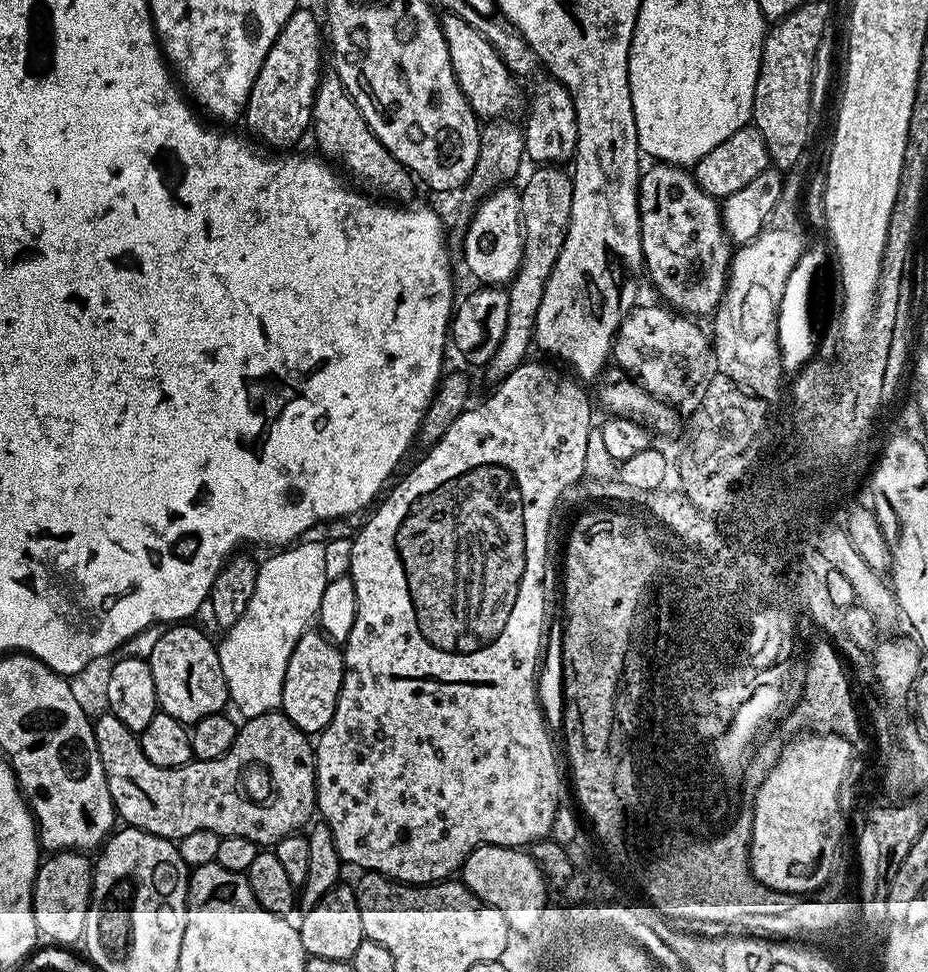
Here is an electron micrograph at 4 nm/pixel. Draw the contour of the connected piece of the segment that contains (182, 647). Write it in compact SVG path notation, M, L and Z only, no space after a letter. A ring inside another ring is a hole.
M176 622L165 627L164 632L152 644L152 653L146 656L150 670L154 674L154 690L159 711L170 714L170 718L178 718L185 726L198 723L210 714L224 712L229 707L228 687L222 674L222 662L217 645L200 628L195 628L192 622Z

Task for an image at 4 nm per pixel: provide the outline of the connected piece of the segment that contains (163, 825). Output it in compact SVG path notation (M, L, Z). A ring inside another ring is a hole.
M107 710L101 712L101 716L95 717L94 720L98 754L102 758L102 770L106 774L106 786L110 786L110 798L114 807L116 807L117 817L127 827L137 828L143 832L161 836L173 842L186 838L186 834L194 834L194 830L214 830L214 834L218 834L221 837L237 836L238 838L250 838L250 842L255 844L274 846L282 838L299 833L301 831L300 824L305 823L304 825L307 825L313 819L311 816L314 816L316 812L316 754L314 744L306 733L298 730L298 726L294 726L294 722L290 722L290 718L284 716L283 711L277 710L275 712L267 712L261 716L247 717L243 721L244 724L241 723L236 729L234 746L230 746L230 750L226 750L226 754L222 758L210 758L209 760L193 758L186 766L174 766L173 768L154 766L154 762L150 762L150 758L146 758L146 754L142 754L139 735L131 732L114 713Z

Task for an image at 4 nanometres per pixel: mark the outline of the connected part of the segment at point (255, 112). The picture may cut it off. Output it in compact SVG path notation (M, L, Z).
M304 6L297 7L296 12L290 14L290 18L286 18L286 26L282 26L278 38L274 38L274 46L270 46L270 54L266 54L266 58L262 62L262 68L258 70L258 74L254 78L254 86L250 90L250 98L242 117L243 123L248 123L249 130L253 132L251 135L265 149L295 149L292 147L303 138L304 132L306 136L306 133L311 129L314 98L322 79L322 71L320 72L320 44L322 48L322 28L317 13L315 16L308 8L304 8Z

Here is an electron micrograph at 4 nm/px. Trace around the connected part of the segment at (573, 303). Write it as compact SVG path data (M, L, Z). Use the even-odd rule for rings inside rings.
M573 175L568 233L562 242L562 254L558 254L558 262L546 282L546 294L542 294L542 302L538 306L534 322L535 347L557 356L561 365L569 364L581 381L594 379L610 364L616 331L637 303L636 271L644 267L640 241L640 176Z

